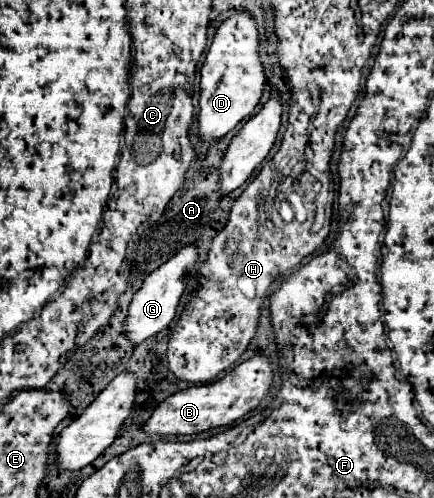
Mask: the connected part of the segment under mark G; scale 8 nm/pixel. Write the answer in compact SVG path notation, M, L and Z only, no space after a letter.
M186 246L176 256L172 256L166 264L162 264L160 268L156 268L152 274L146 276L142 288L134 294L134 298L132 298L130 306L128 306L128 316L126 316L124 326L122 326L126 338L134 346L142 344L146 338L150 338L150 336L154 336L160 330L170 326L170 322L176 316L176 308L178 308L178 302L180 302L180 296L184 294L186 274L192 268L192 264L196 262L196 258L198 258L196 246Z

